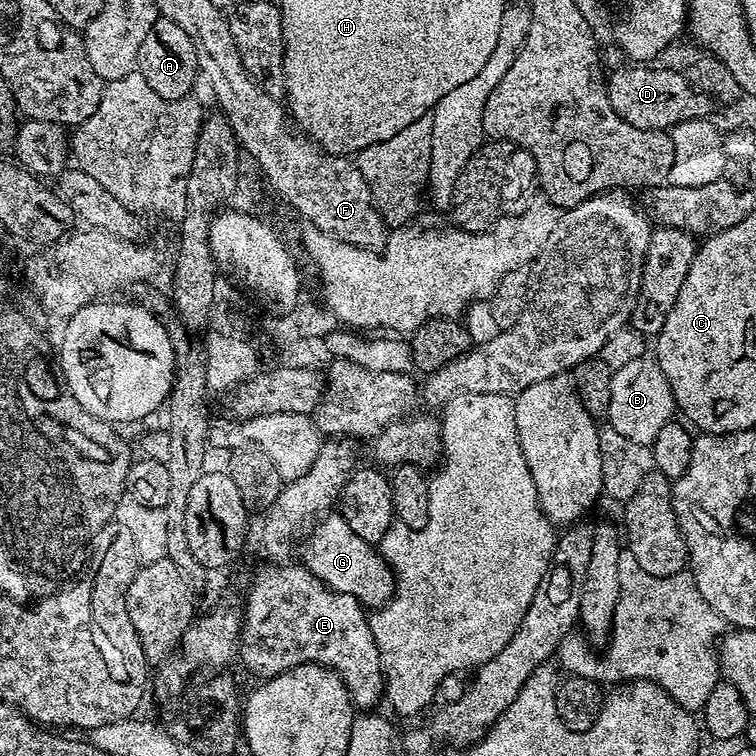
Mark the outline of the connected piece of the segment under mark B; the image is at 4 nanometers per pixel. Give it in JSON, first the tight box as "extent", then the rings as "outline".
{"extent":[607,355,677,445],"outline":[[[647,355],[625,360],[615,371],[608,378],[607,423],[618,430],[618,434],[626,434],[626,438],[634,442],[651,445],[658,430],[666,426],[673,419],[672,412],[677,411],[670,386],[655,359]]]}

